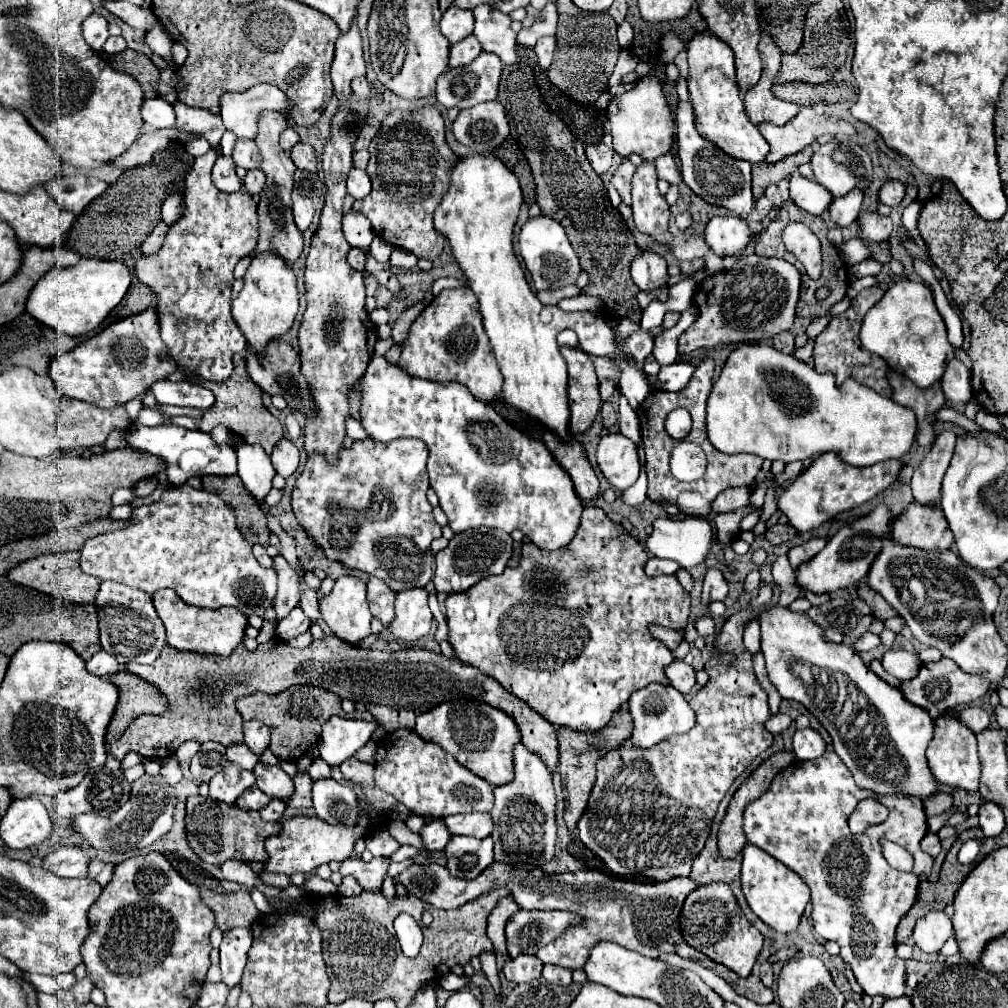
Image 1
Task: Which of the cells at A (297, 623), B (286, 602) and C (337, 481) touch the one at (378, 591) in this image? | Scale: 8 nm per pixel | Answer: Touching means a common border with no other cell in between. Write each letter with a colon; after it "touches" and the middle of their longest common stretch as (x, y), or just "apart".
A: apart
B: apart
C: touches (384, 583)

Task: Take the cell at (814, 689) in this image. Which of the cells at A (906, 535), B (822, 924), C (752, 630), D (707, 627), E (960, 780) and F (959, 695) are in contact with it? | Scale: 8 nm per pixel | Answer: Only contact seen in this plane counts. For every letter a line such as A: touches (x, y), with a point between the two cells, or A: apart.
A: apart
B: touches (868, 788)
C: touches (760, 633)
D: apart
E: touches (925, 755)
F: touches (914, 704)

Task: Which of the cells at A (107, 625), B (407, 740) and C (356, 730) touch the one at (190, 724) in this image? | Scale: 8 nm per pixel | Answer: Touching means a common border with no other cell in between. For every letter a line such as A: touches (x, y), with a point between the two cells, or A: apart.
A: touches (154, 660)
B: touches (400, 728)
C: touches (376, 719)

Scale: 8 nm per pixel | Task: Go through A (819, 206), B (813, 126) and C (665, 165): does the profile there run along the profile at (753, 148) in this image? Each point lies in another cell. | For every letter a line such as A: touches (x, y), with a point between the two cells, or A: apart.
A: apart
B: touches (766, 141)
C: apart

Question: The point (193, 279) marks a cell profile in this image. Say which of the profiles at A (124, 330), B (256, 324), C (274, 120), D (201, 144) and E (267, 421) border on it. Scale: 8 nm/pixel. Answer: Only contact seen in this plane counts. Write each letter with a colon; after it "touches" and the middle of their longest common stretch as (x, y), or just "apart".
A: touches (163, 341)
B: touches (237, 324)
C: touches (258, 228)
D: touches (203, 153)
E: touches (217, 381)

